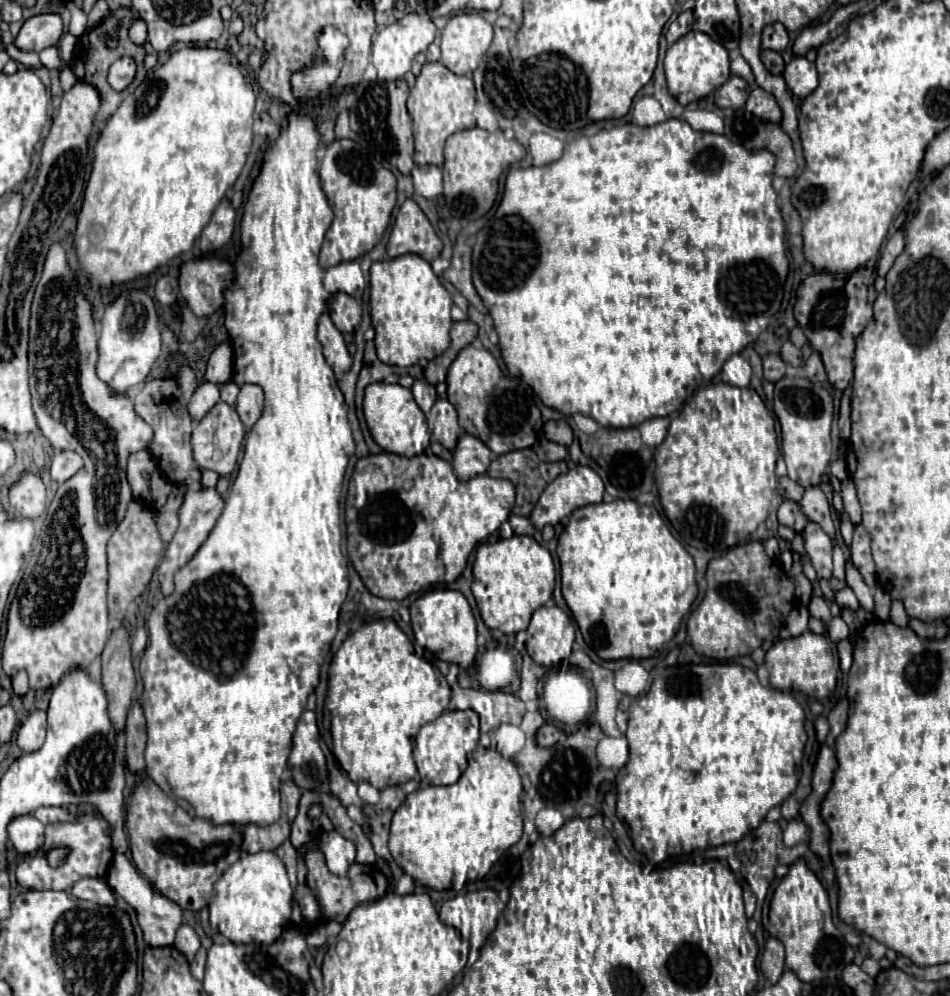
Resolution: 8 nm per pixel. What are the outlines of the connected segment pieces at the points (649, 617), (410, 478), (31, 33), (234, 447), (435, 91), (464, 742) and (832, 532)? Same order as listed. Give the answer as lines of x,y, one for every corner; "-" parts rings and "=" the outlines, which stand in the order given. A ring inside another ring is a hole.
611,501
575,509
569,525
559,535
557,557
561,563
561,589
585,643
605,661
645,659
671,641
683,615
697,597
695,563
685,547
671,535
653,505
=
395,453
367,455
355,463
349,479
349,493
345,501
347,551
365,587
381,599
401,601
411,593
435,583
455,581
465,565
469,553
485,541
493,531
507,521
515,501
515,489
505,479
479,475
469,481
459,481
451,463
435,455
401,457
=
43,13
29,17
19,35
15,37
15,45
21,51
43,51
45,47
55,45
63,37
63,19
59,13
=
219,401
195,427
193,427
193,435
191,435
191,445
193,445
193,459
199,471
203,469
211,469
215,473
219,473
221,477
227,477
235,465
237,465
237,457
239,457
239,449
245,437
245,427
235,411
235,407
=
425,63
417,77
415,87
407,99
409,115
413,117
415,135
415,163
417,165
443,165
443,145
449,135
475,125
475,85
467,75
455,75
441,63
=
473,709
449,711
435,721
421,727
415,739
413,757
421,781
425,785
451,785
455,783
463,769
467,768
467,757
477,747
479,741
479,715
=
807,487
799,505
809,521
820,525
831,539
836,538
836,522
831,513
831,505
821,487

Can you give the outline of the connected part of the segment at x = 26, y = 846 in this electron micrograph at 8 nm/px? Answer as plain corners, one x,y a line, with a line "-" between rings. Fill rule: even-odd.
33,815
15,817
9,823
9,839
21,855
33,855
43,847
43,831
45,825

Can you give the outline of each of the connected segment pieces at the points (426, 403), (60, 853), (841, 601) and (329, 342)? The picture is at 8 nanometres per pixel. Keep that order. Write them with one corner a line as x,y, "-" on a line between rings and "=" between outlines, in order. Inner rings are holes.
415,381
415,385
411,387
413,397
417,401
417,405
423,409
423,413
429,413
433,403
437,401
437,391
433,385
429,385
427,381
=
55,847
55,849
47,851
47,861
49,861
51,867
59,867
67,859
67,855
69,855
67,847
=
843,587
839,591
835,591
835,603
845,607
845,609
851,609
851,611
857,611
859,609
859,603
857,603
857,597
853,593
851,587
=
323,313
319,317
317,325
319,325
317,327
317,339
323,345
323,355
325,355
327,363
331,365
335,375
347,373
351,369
351,355
347,353
347,347
345,347
341,331
335,327
335,323
329,317
329,313

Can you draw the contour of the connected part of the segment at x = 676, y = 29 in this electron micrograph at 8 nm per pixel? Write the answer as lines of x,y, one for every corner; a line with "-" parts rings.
683,11
667,29
665,33
665,39
669,45
673,45
679,37
683,37
685,33
689,33
693,27
693,11

